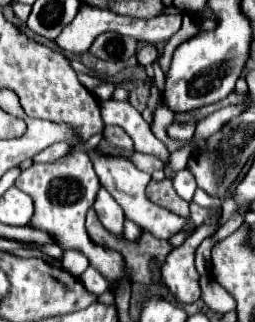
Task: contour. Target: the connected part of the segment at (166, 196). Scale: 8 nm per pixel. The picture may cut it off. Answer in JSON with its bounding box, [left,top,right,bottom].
[146,179,188,217]

